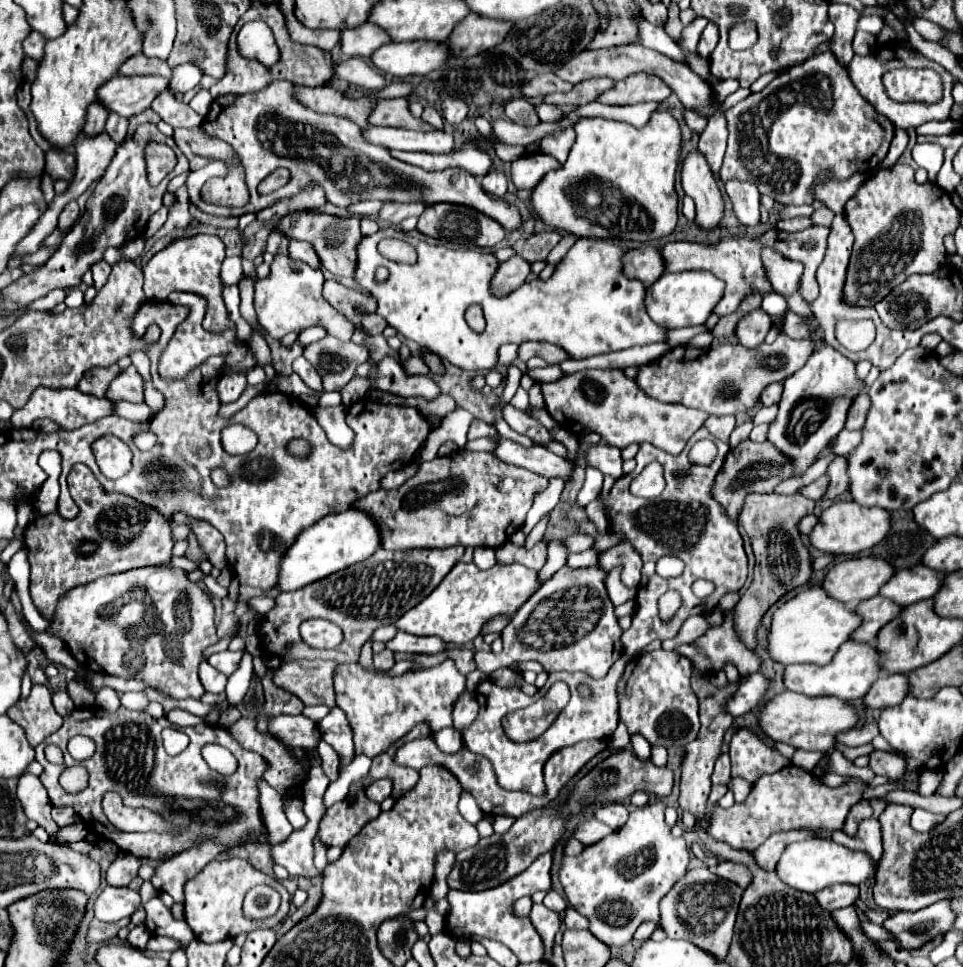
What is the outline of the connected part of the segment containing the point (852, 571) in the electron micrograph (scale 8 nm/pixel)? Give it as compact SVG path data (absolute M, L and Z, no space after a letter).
M860 556L838 560L824 578L824 590L852 606L868 600L894 576L894 564L884 558Z

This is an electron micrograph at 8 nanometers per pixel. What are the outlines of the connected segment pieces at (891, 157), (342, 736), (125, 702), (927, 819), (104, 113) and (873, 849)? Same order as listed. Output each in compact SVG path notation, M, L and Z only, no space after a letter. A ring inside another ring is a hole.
M898 128L896 134L894 134L894 140L892 140L890 152L888 152L886 160L882 162L882 168L890 168L890 166L894 166L894 164L898 162L898 158L902 156L902 152L906 150L906 146L908 146L908 132L902 130L902 128Z
M334 706L328 716L318 722L318 730L322 732L322 740L328 742L338 754L342 766L346 766L354 758L354 744L352 744L352 728L346 720L346 714Z
M124 692L120 696L120 702L122 702L122 706L132 708L132 710L144 710L150 704L146 694L136 694L136 692Z
M916 808L916 820L914 820L914 828L918 832L930 832L934 826L938 826L940 822L946 820L946 814L932 814L926 812L922 808Z
M94 102L90 104L90 110L86 114L86 126L84 126L84 134L90 136L90 134L98 134L104 130L104 124L106 124L106 118L108 118L108 108L100 102Z
M866 818L858 826L858 834L854 836L856 850L866 850L878 862L882 856L882 830L878 818Z

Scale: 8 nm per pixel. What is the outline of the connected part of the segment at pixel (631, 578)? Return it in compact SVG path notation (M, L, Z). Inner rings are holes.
M620 536L618 544L612 546L610 550L600 554L600 568L604 570L620 570L620 580L630 586L636 588L640 582L640 570L642 570L642 560L640 554L634 550L634 546L628 542L628 538Z

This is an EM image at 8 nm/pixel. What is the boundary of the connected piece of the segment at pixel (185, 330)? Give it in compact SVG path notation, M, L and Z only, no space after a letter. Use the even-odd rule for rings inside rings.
M170 294L168 300L172 304L184 304L190 308L188 318L178 326L174 338L170 340L166 352L160 358L160 374L168 380L176 380L176 378L184 378L192 368L196 368L198 364L202 364L208 356L214 354L222 354L224 356L224 370L227 372L238 372L238 370L252 370L258 366L258 360L254 358L252 350L248 348L246 342L242 342L236 336L236 330L228 328L222 332L208 332L202 328L202 298L194 298L194 294Z

